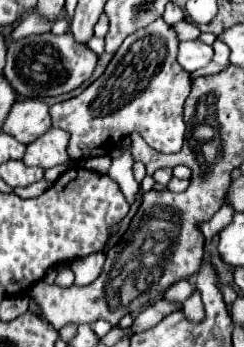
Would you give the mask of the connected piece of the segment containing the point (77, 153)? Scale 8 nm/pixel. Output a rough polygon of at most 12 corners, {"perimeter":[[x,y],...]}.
{"perimeter":[[163,19],[131,33],[105,73],[55,103],[73,161],[139,131],[185,141],[191,73]]}

